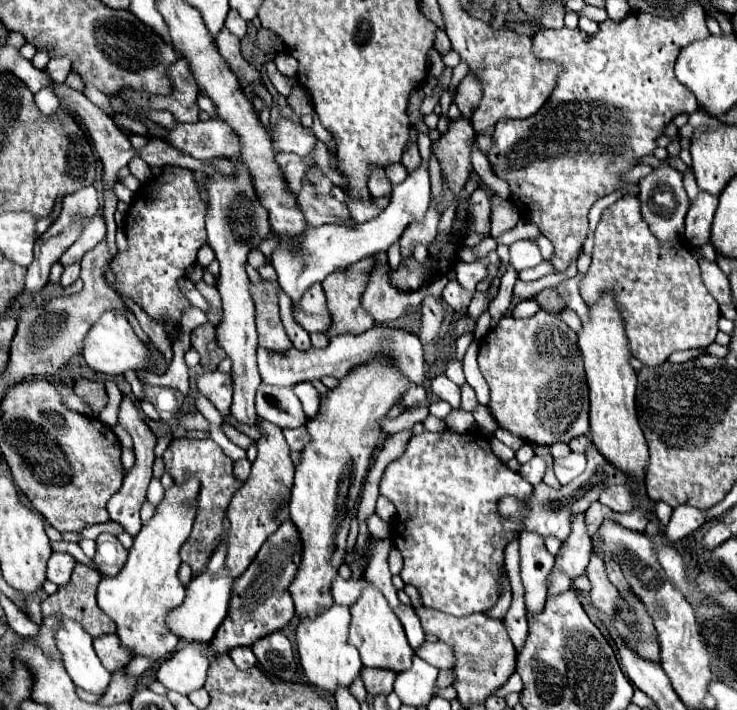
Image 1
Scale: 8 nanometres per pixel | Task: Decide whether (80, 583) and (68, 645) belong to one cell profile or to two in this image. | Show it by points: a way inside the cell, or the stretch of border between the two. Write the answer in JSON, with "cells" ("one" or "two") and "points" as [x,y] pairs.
{"cells":"two","points":[[62,662],[61,652],[56,644],[55,628],[62,618],[70,619],[81,625],[93,639]]}

